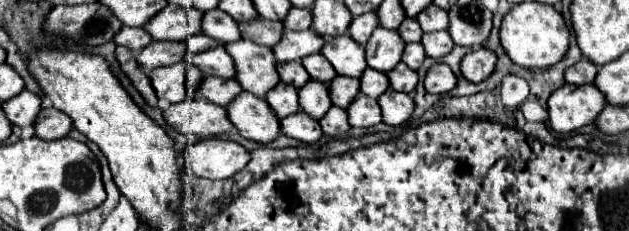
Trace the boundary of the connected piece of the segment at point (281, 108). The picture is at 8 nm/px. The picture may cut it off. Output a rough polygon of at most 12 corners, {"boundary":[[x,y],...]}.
{"boundary":[[280,82],[268,92],[266,102],[286,118],[300,112],[298,88]]}

